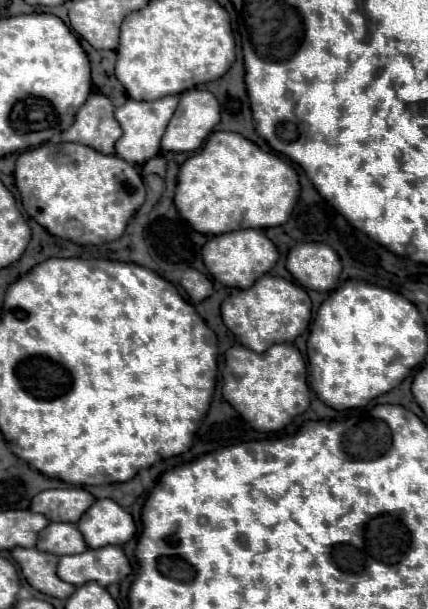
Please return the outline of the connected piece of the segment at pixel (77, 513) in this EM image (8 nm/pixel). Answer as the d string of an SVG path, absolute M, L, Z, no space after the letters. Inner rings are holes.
M84 488L44 490L32 498L30 510L44 514L50 522L78 522L94 500Z

